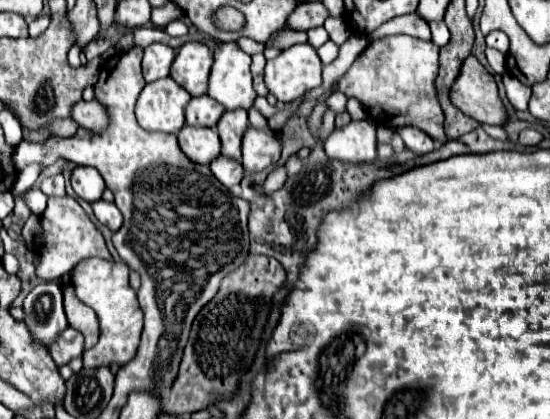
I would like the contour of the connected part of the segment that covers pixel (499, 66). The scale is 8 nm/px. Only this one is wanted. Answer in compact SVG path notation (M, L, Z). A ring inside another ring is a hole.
M486 49L486 57L488 57L488 63L490 67L496 71L496 73L504 73L506 71L506 55L496 51L496 49Z

